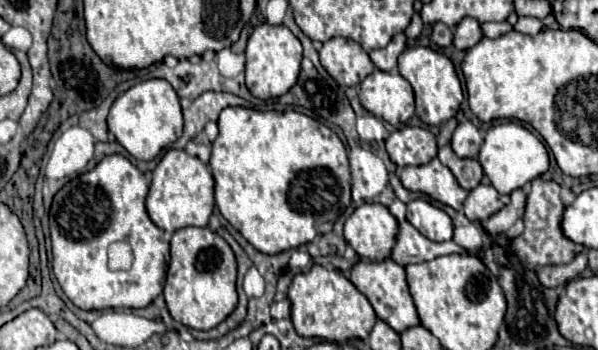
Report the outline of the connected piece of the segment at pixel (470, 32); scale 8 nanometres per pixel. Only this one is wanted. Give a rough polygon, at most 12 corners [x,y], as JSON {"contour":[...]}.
{"contour":[[463,18],[455,30],[453,46],[469,50],[483,38],[475,18]]}

